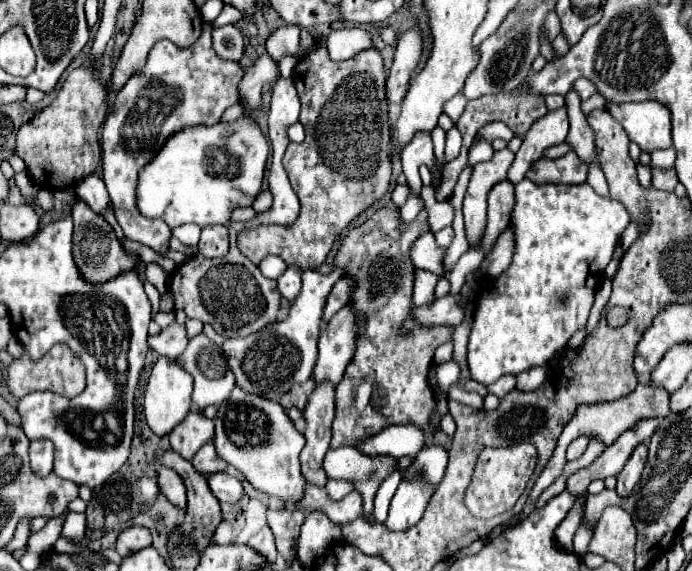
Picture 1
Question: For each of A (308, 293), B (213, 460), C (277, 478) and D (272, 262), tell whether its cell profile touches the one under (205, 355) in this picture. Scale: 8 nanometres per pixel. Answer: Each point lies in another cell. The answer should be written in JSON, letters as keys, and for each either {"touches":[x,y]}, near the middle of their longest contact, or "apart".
{"A":{"touches":[228,365]},"B":"apart","C":{"touches":[228,396]},"D":"apart"}

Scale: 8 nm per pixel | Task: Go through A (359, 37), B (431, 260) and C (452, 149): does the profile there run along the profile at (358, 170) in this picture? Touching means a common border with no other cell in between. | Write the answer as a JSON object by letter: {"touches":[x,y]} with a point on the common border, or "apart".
{"A":{"touches":[341,59]},"B":"apart","C":"apart"}

